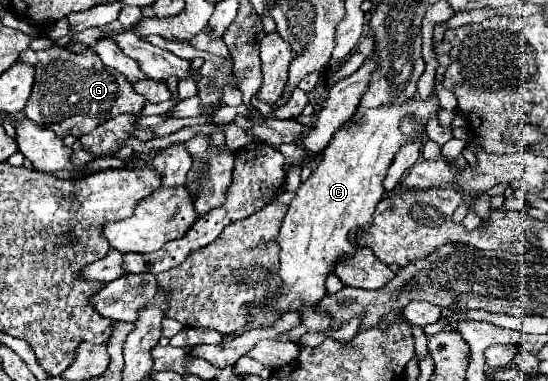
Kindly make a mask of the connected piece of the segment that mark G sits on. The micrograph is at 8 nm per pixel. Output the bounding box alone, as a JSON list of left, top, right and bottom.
[19,45,147,139]

